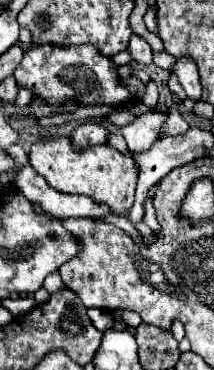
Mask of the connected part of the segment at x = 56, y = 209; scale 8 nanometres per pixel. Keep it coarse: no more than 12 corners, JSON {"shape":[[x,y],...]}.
{"shape":[[30,164],[16,184],[54,218],[106,218],[106,204],[56,192]]}

